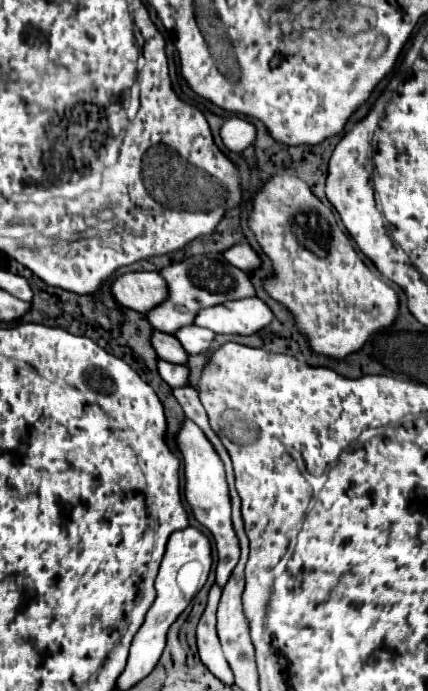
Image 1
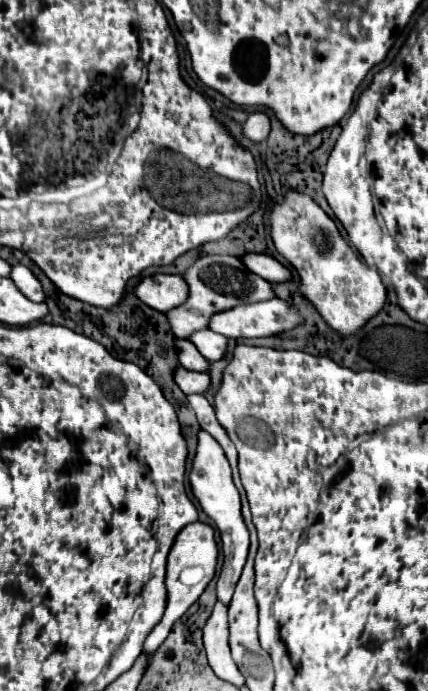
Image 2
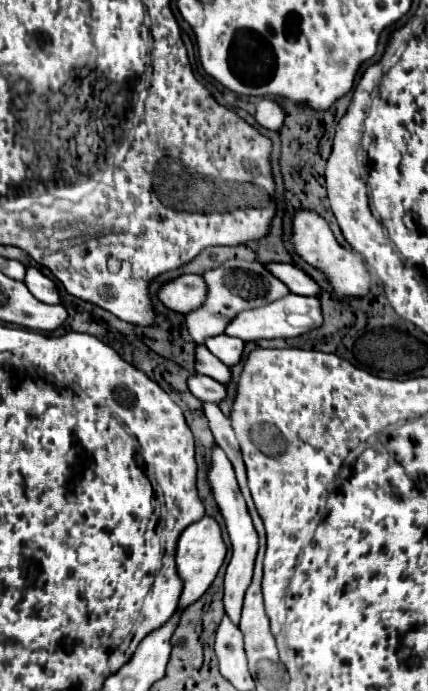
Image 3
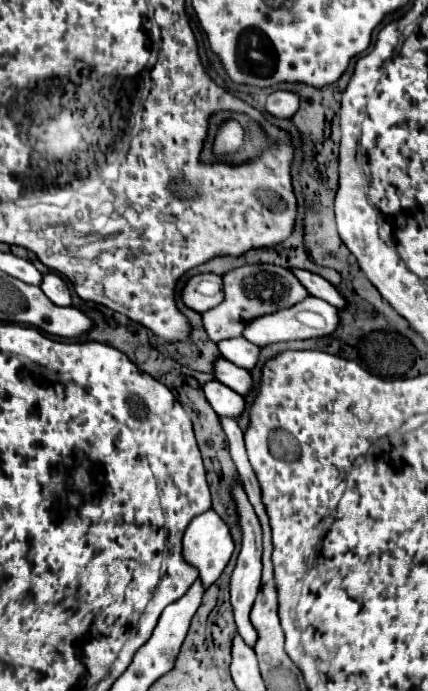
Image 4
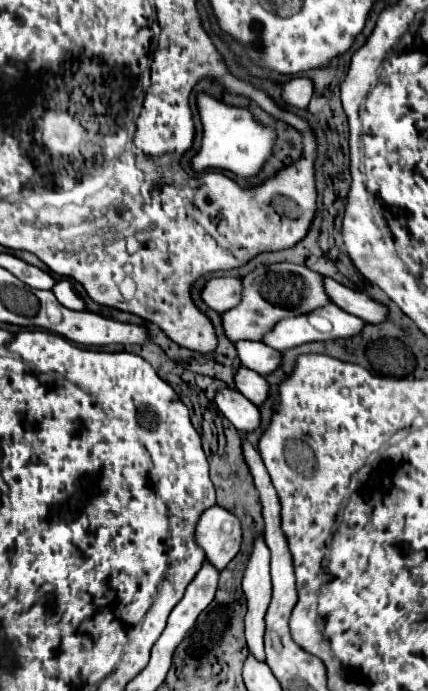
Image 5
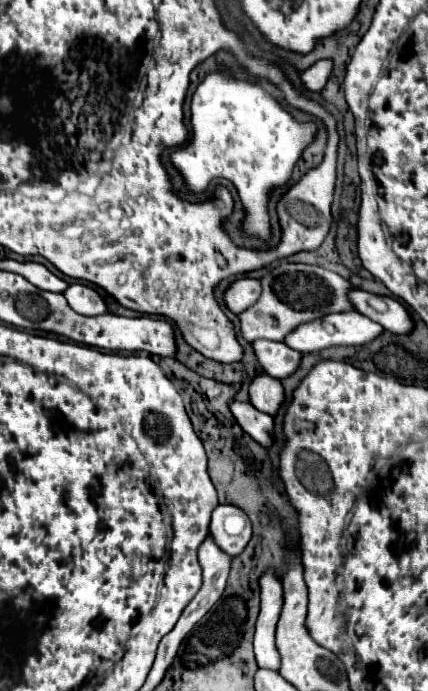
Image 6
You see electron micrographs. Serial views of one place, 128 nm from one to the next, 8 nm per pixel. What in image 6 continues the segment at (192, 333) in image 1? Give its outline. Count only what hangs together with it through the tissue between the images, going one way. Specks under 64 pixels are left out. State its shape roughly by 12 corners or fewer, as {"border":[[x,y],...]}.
{"border":[[256,340],[252,350],[264,374],[278,380],[300,364],[284,342]]}

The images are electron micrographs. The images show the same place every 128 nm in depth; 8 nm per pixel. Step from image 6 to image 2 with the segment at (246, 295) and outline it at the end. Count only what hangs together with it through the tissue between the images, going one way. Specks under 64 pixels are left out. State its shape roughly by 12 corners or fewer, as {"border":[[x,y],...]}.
{"border":[[182,276],[142,278],[134,296],[158,312],[184,304]]}

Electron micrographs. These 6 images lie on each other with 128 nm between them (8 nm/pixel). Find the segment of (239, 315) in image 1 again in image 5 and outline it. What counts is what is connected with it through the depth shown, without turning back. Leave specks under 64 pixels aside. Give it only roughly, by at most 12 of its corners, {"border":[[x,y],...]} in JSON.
{"border":[[326,304],[274,324],[274,350],[350,338],[364,320]]}

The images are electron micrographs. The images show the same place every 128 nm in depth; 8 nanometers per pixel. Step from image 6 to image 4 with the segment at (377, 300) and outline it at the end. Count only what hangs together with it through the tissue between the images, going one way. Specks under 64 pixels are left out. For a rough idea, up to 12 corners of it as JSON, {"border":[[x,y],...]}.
{"border":[[292,268],[310,296],[336,308],[346,300],[328,280],[308,270]]}

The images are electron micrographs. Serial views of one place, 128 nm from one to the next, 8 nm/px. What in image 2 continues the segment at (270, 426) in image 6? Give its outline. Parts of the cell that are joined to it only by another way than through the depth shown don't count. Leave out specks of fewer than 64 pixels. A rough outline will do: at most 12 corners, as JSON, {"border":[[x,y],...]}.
{"border":[[182,366],[174,382],[184,394],[202,394],[210,386],[206,372]]}

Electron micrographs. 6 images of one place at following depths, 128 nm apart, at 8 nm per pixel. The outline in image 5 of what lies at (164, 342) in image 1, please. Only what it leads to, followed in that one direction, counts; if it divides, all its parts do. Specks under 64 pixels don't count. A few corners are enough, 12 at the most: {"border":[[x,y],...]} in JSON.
{"border":[[248,368],[234,372],[234,384],[256,406],[268,398],[268,382]]}

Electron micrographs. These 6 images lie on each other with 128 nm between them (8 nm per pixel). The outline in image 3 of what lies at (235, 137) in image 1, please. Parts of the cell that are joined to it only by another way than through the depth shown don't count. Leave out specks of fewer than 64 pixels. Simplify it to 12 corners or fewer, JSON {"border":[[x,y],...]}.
{"border":[[260,100],[256,122],[266,130],[280,130],[284,110],[272,100]]}

